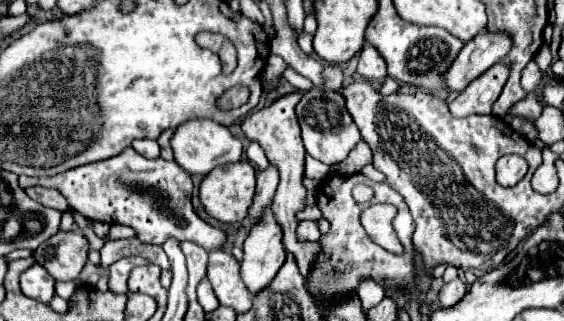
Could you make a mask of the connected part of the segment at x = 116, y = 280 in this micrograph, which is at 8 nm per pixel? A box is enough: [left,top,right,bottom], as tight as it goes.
[108,257,150,293]

